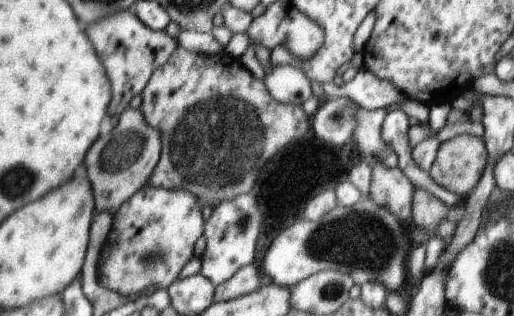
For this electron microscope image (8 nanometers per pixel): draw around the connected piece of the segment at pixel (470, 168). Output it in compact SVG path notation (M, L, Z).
M471 134L456 135L441 142L437 154L434 163L427 171L431 181L449 193L466 197L471 189L477 187L477 183L482 177L481 171L485 171L486 144L482 137Z

